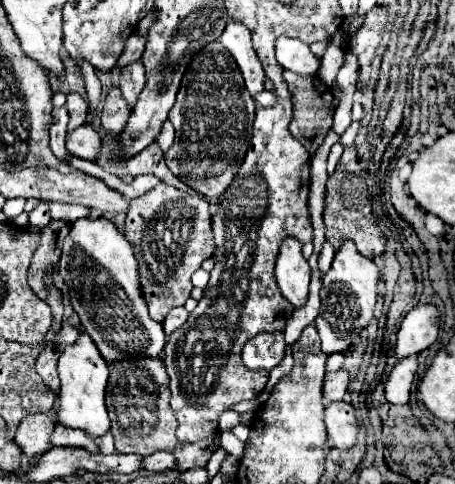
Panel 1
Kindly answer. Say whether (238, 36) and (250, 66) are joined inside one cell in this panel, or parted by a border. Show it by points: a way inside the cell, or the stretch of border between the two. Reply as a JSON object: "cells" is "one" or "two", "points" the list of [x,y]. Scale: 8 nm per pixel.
{"cells":"one","points":[[242,51]]}

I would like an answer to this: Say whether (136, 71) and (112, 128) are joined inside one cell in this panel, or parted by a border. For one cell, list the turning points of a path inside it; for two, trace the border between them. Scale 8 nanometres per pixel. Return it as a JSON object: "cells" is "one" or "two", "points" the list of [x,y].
{"cells":"two","points":[[118,87],[121,89],[123,98],[125,98],[125,100],[127,101],[128,107],[132,109]]}

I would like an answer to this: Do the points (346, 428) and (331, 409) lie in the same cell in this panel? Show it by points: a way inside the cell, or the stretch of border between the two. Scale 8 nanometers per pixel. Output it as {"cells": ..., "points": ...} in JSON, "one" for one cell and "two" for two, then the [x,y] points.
{"cells":"one","points":[[340,420]]}

